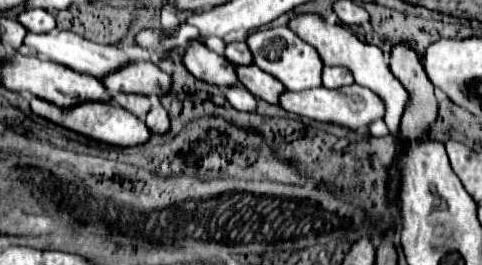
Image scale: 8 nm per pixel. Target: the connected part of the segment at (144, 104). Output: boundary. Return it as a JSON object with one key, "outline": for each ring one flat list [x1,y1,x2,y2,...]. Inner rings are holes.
{"outline":[[119,93,113,101,119,107,123,107,123,109,131,111,133,115,137,115,139,119,143,119,147,115,147,111,151,109,151,99,143,97,143,95,125,95,125,93]]}

